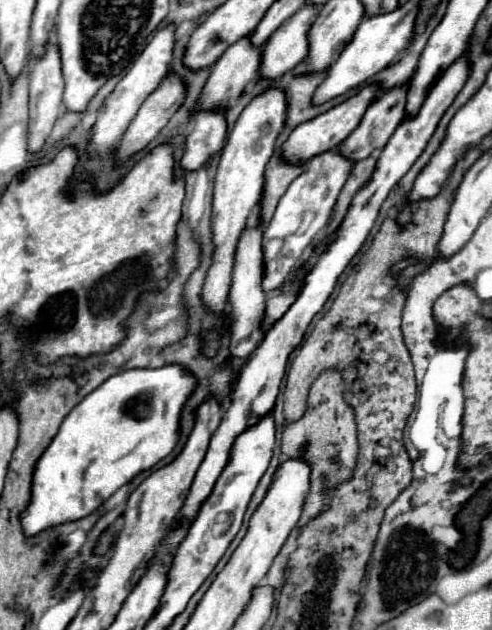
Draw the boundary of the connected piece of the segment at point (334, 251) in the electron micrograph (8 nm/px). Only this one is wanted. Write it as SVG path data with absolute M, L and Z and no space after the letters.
M462 56L442 74L442 78L438 78L434 88L428 92L418 116L414 116L410 120L408 118L402 120L400 126L396 128L396 132L392 134L392 138L388 140L388 144L384 146L384 150L382 150L382 154L380 154L380 158L374 166L374 172L372 172L370 180L354 194L344 220L340 222L338 230L328 240L324 252L318 254L314 266L306 274L304 284L298 292L298 298L286 310L286 314L266 330L266 340L262 340L262 348L258 348L258 352L254 352L254 356L250 356L250 360L246 362L246 368L242 368L242 376L238 378L238 396L242 396L242 400L238 400L238 404L230 404L230 408L224 410L222 422L220 422L218 430L214 432L214 436L210 440L208 454L206 454L204 462L200 464L200 468L196 472L196 478L194 478L190 490L188 490L188 496L186 496L186 502L184 502L186 508L182 508L184 516L190 516L190 518L198 516L198 508L202 506L202 500L206 500L206 496L210 496L210 492L214 488L214 480L218 480L222 468L226 466L226 460L230 456L230 444L234 444L234 436L238 436L238 432L244 432L250 424L254 424L254 420L258 420L258 416L254 416L254 412L262 412L262 408L270 408L270 404L276 402L282 378L286 374L288 356L302 342L302 338L306 334L306 328L310 326L312 318L324 308L326 300L334 292L338 276L346 270L350 260L358 254L358 250L366 242L366 236L370 234L370 230L376 222L376 216L380 212L382 202L386 200L390 190L398 184L398 180L410 170L410 166L416 162L416 158L422 154L422 150L426 148L430 136L434 134L434 130L436 130L436 126L442 118L442 114L454 102L456 94L462 90L468 74L470 74L470 68L466 64L466 58Z

